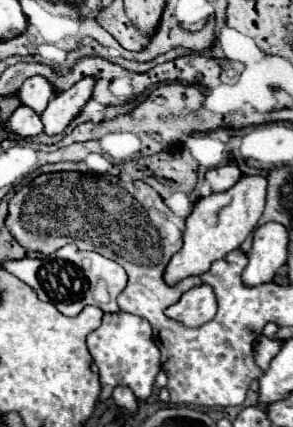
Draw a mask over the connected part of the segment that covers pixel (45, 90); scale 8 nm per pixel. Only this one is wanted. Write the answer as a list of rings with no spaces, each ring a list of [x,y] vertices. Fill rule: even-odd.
[[[33,76],[33,78],[25,80],[25,84],[17,92],[17,96],[23,106],[29,106],[29,108],[33,108],[33,112],[41,114],[47,108],[49,100],[53,98],[53,88],[43,76]]]

